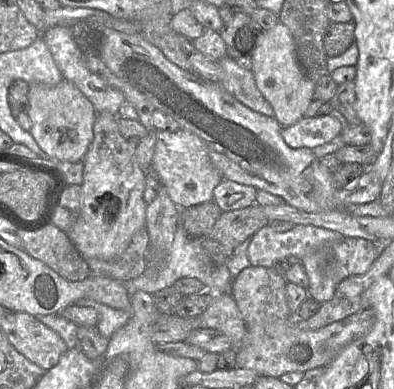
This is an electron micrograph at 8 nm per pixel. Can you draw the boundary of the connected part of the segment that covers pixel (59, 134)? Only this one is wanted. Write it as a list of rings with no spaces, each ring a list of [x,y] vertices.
[[[66,79],[57,85],[29,84],[27,114],[31,121],[30,133],[43,152],[59,161],[83,161],[94,137],[93,126],[97,111],[74,84]]]

